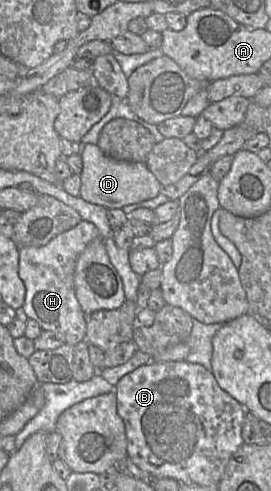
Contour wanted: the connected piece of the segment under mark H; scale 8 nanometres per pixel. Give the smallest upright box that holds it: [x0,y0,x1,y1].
[18,220,100,346]

